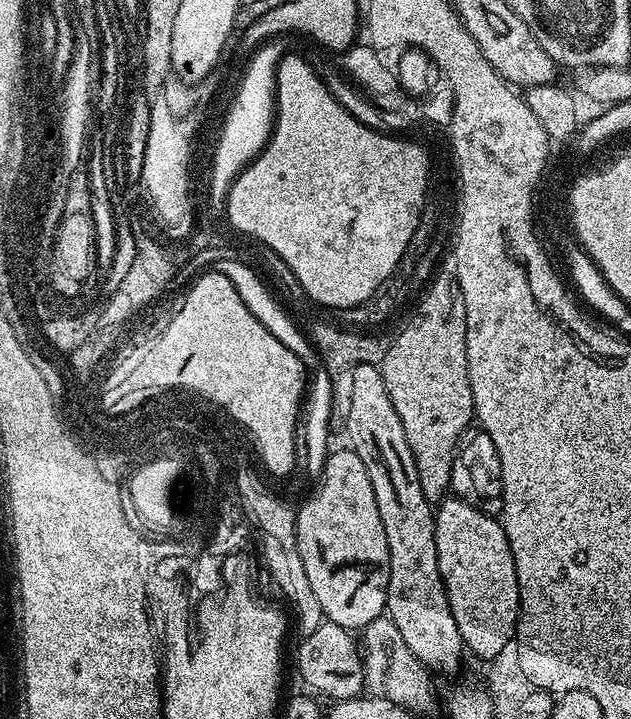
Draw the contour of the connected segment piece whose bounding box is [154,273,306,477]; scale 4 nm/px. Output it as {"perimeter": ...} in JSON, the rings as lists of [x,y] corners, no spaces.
{"perimeter":[[[213,273],[196,283],[183,303],[182,310],[169,325],[164,326],[162,338],[158,338],[154,347],[164,352],[164,364],[168,364],[168,368],[164,368],[164,384],[192,384],[192,388],[204,388],[204,392],[212,392],[220,404],[228,404],[228,408],[232,408],[232,412],[236,412],[236,416],[240,416],[240,420],[244,420],[244,424],[256,432],[254,442],[260,440],[256,448],[264,448],[268,474],[273,477],[288,476],[295,470],[298,421],[306,396],[304,363],[254,318],[226,274]]]}

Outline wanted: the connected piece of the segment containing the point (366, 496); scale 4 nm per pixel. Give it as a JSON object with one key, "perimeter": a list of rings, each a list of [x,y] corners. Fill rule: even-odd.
{"perimeter":[[[348,446],[337,452],[329,451],[318,480],[320,489],[304,505],[299,505],[296,514],[298,554],[302,554],[306,579],[318,597],[325,621],[349,630],[363,630],[374,618],[385,615],[390,582],[390,550],[386,546],[386,530],[378,514],[378,502],[374,499],[374,486],[370,486],[370,474],[362,458]]]}

